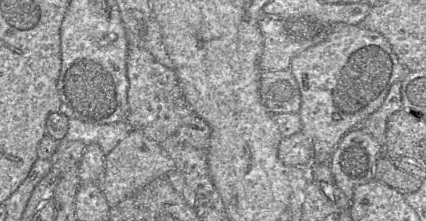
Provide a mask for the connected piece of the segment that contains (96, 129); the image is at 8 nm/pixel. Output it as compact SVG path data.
M71 117L68 119L67 133L60 142L81 141L85 145L97 144L106 157L132 130L133 128L126 121L92 124Z

